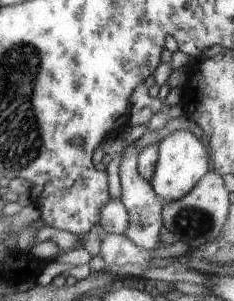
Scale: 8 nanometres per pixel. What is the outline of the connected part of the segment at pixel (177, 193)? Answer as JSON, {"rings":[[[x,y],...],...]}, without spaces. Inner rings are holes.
{"rings":[[[175,130],[159,142],[159,159],[153,176],[153,189],[168,203],[181,199],[208,174],[208,148],[192,131]]]}

